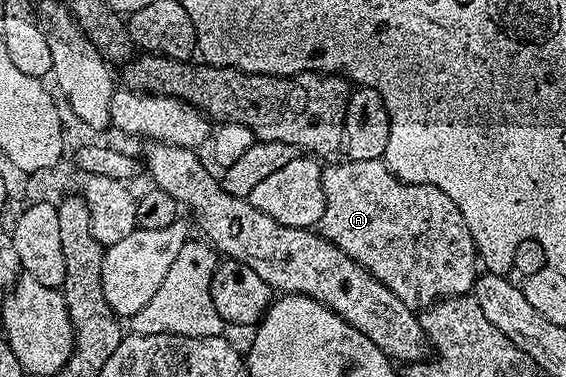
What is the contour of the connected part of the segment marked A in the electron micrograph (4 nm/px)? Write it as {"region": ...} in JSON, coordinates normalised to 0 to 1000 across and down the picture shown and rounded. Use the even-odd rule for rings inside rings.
{"region":[[[606,422],[597,432],[580,435],[569,451],[567,472],[571,480],[571,515],[574,517],[574,560],[567,570],[562,605],[567,610],[569,631],[585,639],[617,687],[648,714],[680,761],[687,761],[687,772],[694,772],[694,782],[701,782],[701,793],[708,793],[716,806],[733,814],[739,812],[739,798],[767,804],[784,788],[822,788],[837,769],[843,732],[843,716],[839,716],[839,703],[843,714],[839,637],[814,570],[814,560],[804,546],[800,528],[793,528],[793,517],[786,517],[779,504],[765,499],[763,491],[724,491],[716,485],[705,469],[696,469],[691,462],[682,427],[675,422],[664,427],[615,427]]]}

